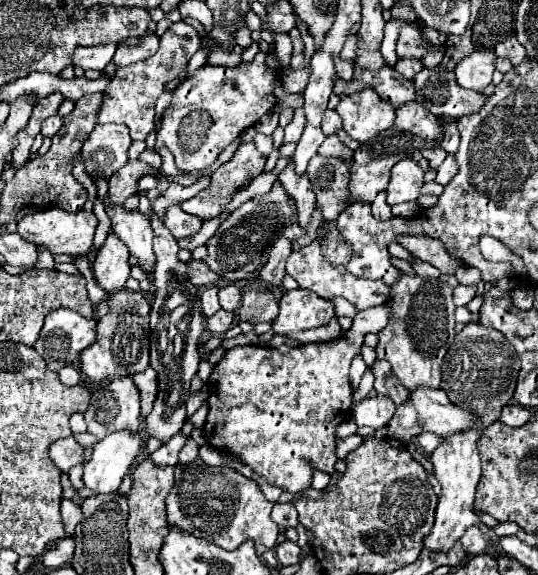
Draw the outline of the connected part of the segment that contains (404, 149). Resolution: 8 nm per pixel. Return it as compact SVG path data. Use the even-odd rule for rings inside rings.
M414 103L412 105L402 105L400 109L396 109L396 121L390 129L386 129L384 133L380 133L380 137L376 137L376 141L364 143L362 147L358 147L354 151L354 165L350 167L350 183L348 183L348 205L352 203L372 203L374 197L386 189L388 179L390 179L390 169L404 157L410 157L410 153L420 145L420 141L432 143L432 141L440 141L442 131L436 123L436 115L432 115L428 109L424 109L422 105Z

